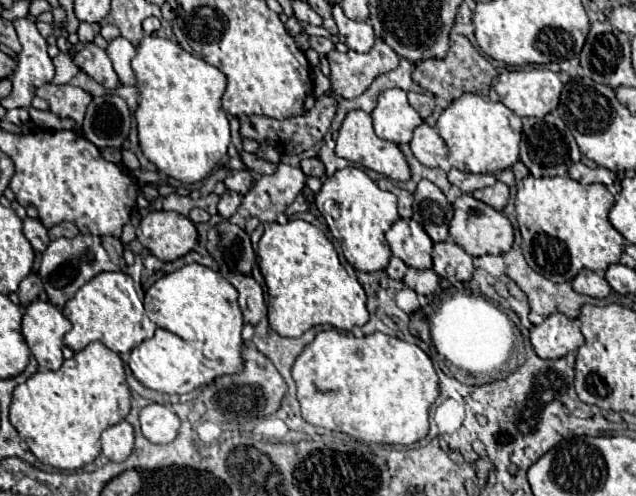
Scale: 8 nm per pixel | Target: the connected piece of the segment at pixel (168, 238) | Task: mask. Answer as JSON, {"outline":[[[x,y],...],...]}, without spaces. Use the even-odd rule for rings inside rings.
{"outline":[[[149,212],[139,228],[137,238],[163,262],[179,260],[197,244],[195,224],[179,212]]]}

